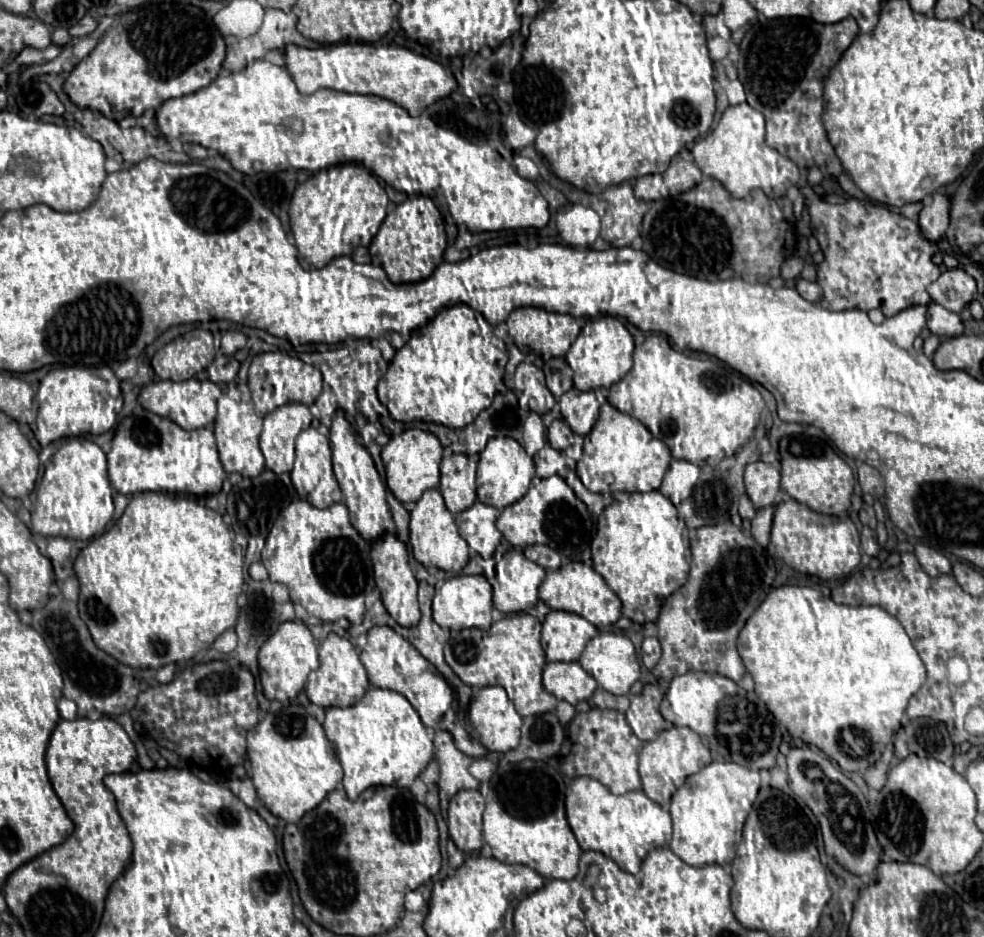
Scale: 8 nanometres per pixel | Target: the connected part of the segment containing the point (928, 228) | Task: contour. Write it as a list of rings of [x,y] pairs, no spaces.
[[[933,195],[931,205],[923,207],[919,215],[919,227],[921,233],[929,241],[939,241],[949,225],[949,207],[951,207],[951,197],[947,195]]]

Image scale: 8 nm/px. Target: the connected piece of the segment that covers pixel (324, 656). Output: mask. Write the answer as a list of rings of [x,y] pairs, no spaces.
[[[329,633],[327,639],[321,641],[321,645],[319,645],[319,661],[321,661],[319,669],[315,669],[309,675],[309,681],[305,687],[311,703],[325,707],[325,709],[327,707],[349,707],[365,695],[365,691],[369,687],[367,673],[349,639],[339,637],[337,633]]]

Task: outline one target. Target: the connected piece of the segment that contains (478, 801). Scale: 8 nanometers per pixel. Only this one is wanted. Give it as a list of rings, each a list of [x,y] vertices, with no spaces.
[[[457,791],[449,803],[447,811],[447,825],[449,835],[455,841],[457,849],[463,853],[479,851],[483,845],[483,817],[485,811],[485,799],[481,793],[475,791]]]

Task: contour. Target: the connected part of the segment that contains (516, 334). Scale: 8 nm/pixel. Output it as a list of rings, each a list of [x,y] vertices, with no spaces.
[[[537,307],[515,309],[507,319],[507,327],[509,327],[509,335],[513,337],[519,351],[537,353],[545,361],[549,361],[551,357],[565,355],[581,331],[581,327],[577,325],[577,321],[571,315],[561,315],[561,313],[549,313],[547,315],[543,309],[537,309]]]

